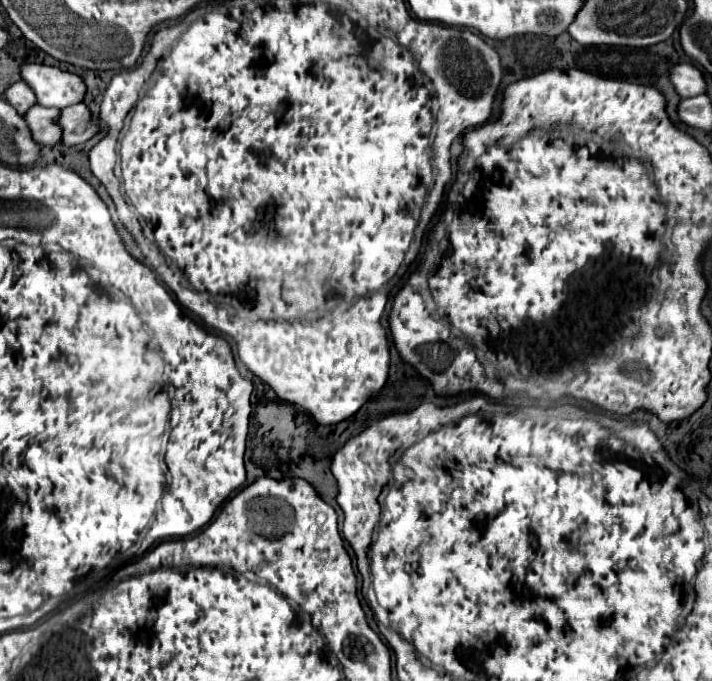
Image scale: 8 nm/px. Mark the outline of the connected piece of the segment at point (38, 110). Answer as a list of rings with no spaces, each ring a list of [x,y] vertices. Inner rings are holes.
[[[33,106],[27,112],[25,120],[33,132],[33,138],[39,144],[45,144],[45,146],[61,144],[63,128],[59,126],[59,116],[61,116],[61,110],[45,108],[45,106]]]

